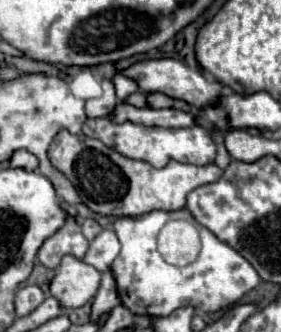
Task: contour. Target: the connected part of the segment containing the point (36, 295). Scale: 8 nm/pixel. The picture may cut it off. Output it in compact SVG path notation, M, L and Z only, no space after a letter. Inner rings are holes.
M22 286L16 292L16 316L26 316L44 302L44 292L38 286Z

